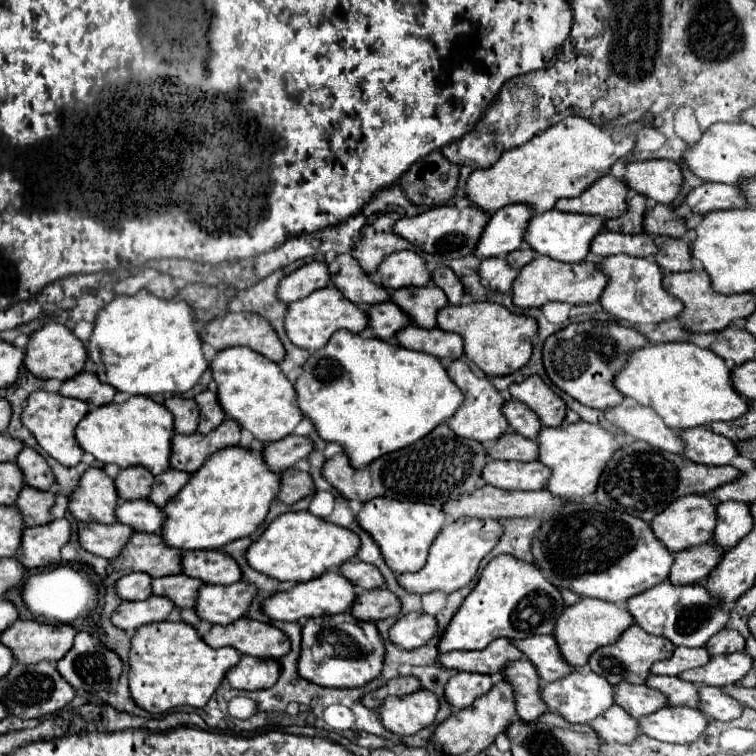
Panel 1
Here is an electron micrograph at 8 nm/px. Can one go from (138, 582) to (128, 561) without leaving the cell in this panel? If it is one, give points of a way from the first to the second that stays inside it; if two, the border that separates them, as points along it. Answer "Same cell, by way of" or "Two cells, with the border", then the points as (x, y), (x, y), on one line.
Two cells, with the border (114, 582), (120, 580), (122, 576), (125, 576), (126, 574), (132, 572), (145, 572), (147, 575), (153, 577), (153, 579)

